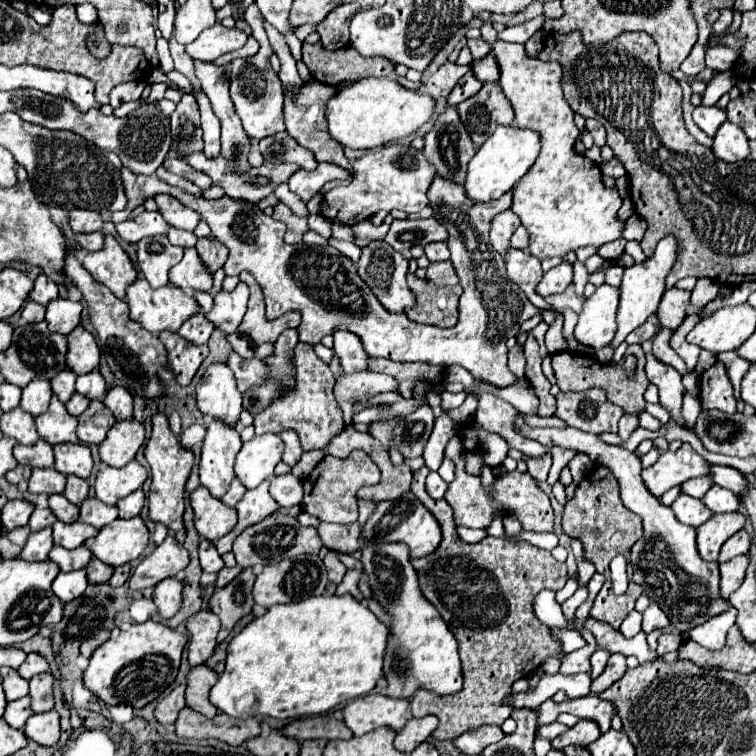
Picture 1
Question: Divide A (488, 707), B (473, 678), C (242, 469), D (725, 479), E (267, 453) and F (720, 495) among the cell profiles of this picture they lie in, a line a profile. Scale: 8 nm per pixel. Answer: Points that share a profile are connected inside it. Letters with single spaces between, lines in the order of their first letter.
A B
C E
D
F

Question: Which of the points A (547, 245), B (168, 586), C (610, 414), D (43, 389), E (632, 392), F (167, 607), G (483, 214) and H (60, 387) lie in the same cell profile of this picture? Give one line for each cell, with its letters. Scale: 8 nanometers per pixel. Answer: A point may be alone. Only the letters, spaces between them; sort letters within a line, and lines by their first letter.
A
B F
C
D
E
G
H

